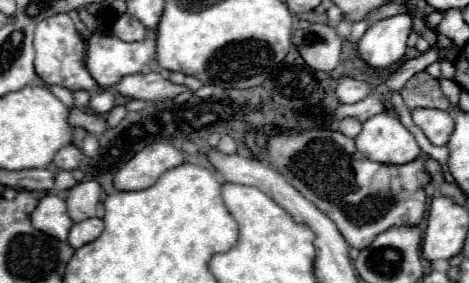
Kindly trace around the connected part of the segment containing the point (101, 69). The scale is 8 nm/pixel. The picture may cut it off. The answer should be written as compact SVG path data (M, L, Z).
M95 33L91 35L91 39L87 41L87 55L85 55L85 65L87 71L91 73L91 77L97 81L97 91L105 91L115 87L123 77L127 75L135 75L145 71L147 63L155 57L155 41L145 39L139 43L123 43L117 37L111 35L103 35L103 33Z

